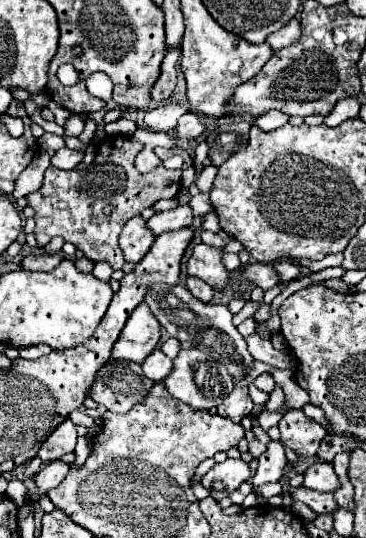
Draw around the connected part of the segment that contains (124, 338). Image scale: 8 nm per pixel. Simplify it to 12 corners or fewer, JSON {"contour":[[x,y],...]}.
{"contour":[[142,302],[114,344],[114,360],[142,362],[160,324]]}

